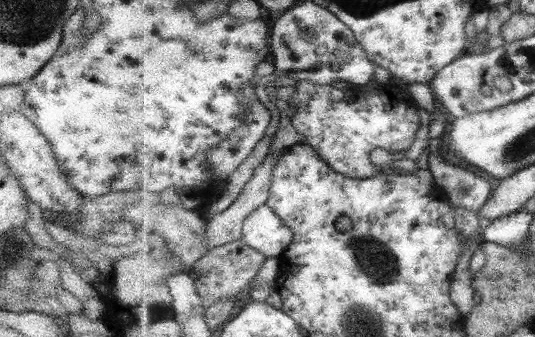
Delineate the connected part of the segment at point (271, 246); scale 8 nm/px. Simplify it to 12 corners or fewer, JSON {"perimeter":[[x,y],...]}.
{"perimeter":[[268,204],[245,223],[245,243],[282,258],[294,231]]}

